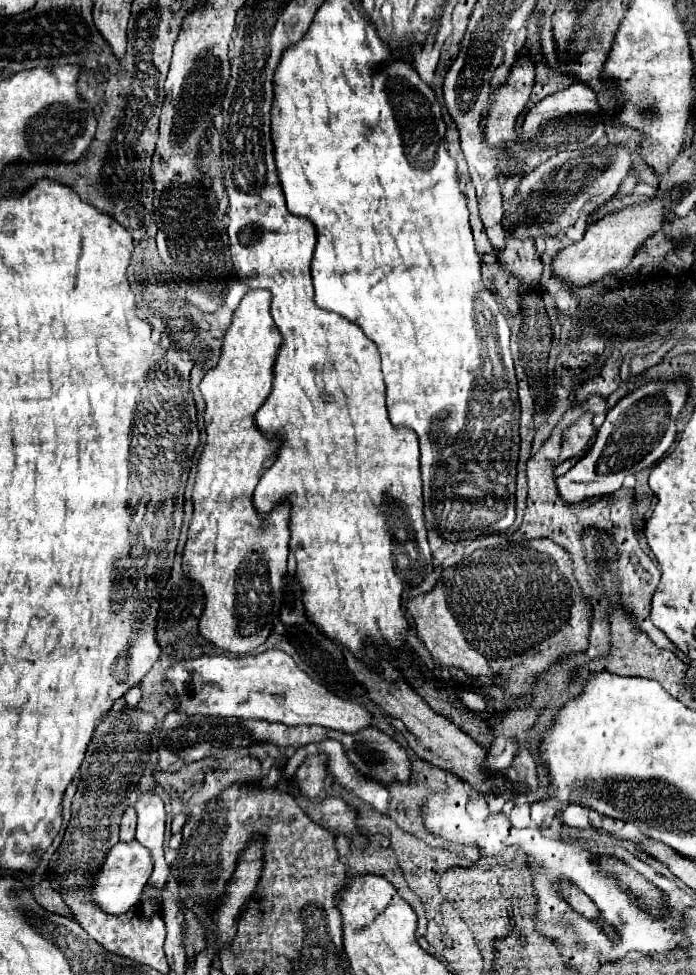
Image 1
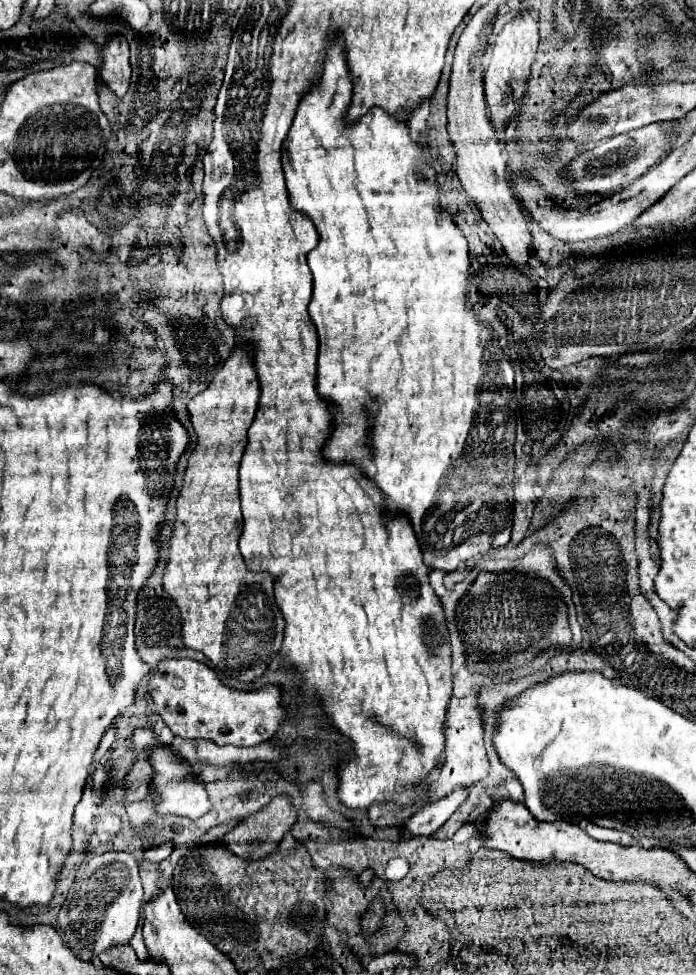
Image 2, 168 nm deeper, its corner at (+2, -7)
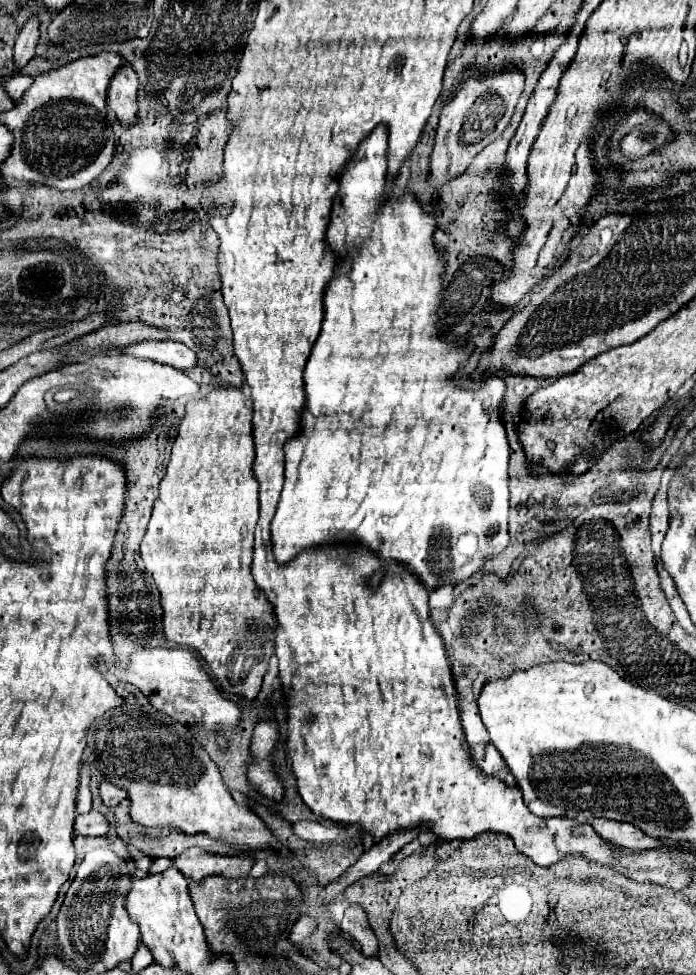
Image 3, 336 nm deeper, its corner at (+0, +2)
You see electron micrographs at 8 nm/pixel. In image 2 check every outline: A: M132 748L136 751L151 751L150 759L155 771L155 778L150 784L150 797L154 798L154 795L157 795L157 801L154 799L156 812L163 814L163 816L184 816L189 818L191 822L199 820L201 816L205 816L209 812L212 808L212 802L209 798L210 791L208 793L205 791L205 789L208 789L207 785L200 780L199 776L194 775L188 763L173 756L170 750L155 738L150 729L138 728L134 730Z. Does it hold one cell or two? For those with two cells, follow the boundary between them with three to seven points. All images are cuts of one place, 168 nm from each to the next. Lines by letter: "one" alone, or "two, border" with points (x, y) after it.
A: one

